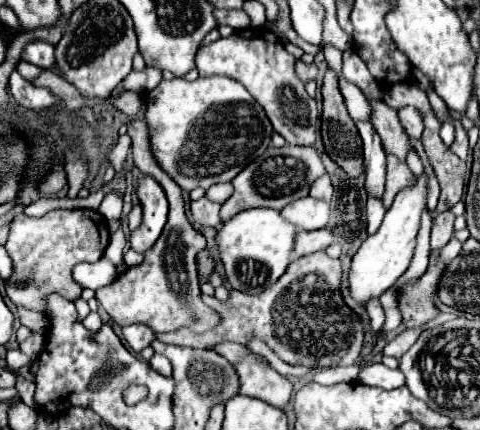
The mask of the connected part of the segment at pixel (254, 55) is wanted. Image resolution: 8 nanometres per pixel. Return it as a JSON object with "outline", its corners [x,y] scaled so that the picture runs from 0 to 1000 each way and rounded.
{"outline":[[[517,65],[492,70],[475,88],[458,88],[433,107],[413,112],[408,121],[408,158],[417,177],[479,177],[508,195],[508,205],[533,228],[538,242],[554,256],[571,302],[600,330],[617,340],[654,340],[658,312],[667,298],[667,270],[658,256],[658,233],[650,233],[633,195],[617,186],[613,172],[617,135],[604,130],[583,88],[558,65]]]}

